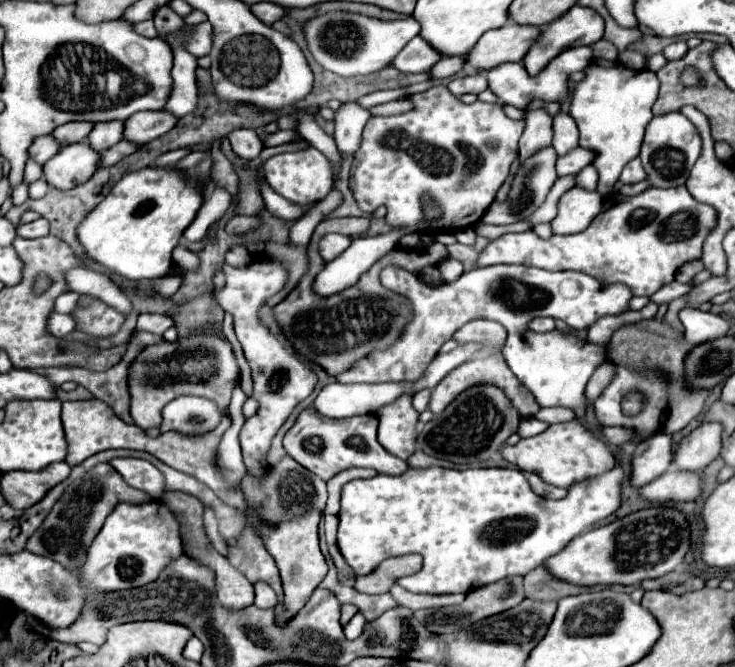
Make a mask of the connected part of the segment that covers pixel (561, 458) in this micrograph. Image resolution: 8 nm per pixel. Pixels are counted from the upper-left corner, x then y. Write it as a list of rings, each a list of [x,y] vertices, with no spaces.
[[[580,421],[550,425],[546,431],[534,437],[520,439],[514,447],[504,445],[500,449],[500,455],[520,471],[536,473],[546,483],[562,489],[570,489],[574,483],[592,479],[614,467],[614,457],[610,455],[610,449],[590,431],[586,431],[586,427]]]

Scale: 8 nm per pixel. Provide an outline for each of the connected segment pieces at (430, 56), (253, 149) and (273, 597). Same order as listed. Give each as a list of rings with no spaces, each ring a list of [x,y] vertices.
[[[414,37],[392,61],[392,65],[400,73],[426,73],[430,67],[418,67],[418,65],[434,65],[438,63],[438,53],[420,37]]]
[[[236,129],[230,133],[230,145],[242,159],[256,159],[262,151],[262,141],[254,129]]]
[[[258,581],[254,583],[254,589],[256,589],[256,599],[254,599],[254,605],[258,609],[272,609],[276,603],[278,603],[278,595],[274,593],[274,589],[264,583],[264,581]]]

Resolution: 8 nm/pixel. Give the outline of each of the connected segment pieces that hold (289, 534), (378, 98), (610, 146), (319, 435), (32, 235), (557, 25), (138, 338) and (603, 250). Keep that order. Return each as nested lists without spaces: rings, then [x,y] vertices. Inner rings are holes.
[[[312,511],[306,517],[300,517],[298,521],[280,523],[262,533],[264,546],[274,558],[282,583],[286,585],[286,621],[294,617],[306,605],[312,591],[326,577],[326,571],[328,571],[326,559],[318,545],[318,521],[320,521],[320,515]]]
[[[394,89],[394,91],[374,91],[374,93],[368,93],[368,95],[362,95],[360,99],[356,99],[356,103],[360,107],[372,107],[372,105],[378,105],[378,103],[386,103],[386,101],[394,101],[394,99],[400,99],[404,93],[404,89]]]
[[[594,59],[586,69],[586,77],[576,85],[570,115],[580,129],[580,147],[594,153],[592,165],[600,175],[600,195],[610,195],[624,165],[638,157],[644,129],[652,119],[652,105],[658,97],[658,87],[656,73],[646,69],[636,71],[620,61],[606,59]]]
[[[312,407],[304,409],[296,423],[290,427],[290,431],[284,437],[284,449],[286,453],[298,461],[302,467],[312,471],[316,477],[328,481],[336,473],[346,471],[350,467],[378,467],[378,455],[380,453],[380,473],[388,475],[400,475],[408,469],[406,461],[398,459],[396,455],[390,455],[376,437],[378,419],[374,415],[362,415],[362,417],[348,417],[348,419],[328,419],[316,413]]]
[[[38,219],[38,221],[32,221],[32,223],[26,223],[26,225],[20,225],[16,229],[18,237],[26,237],[26,239],[36,239],[36,237],[44,237],[48,233],[48,223],[46,219]]]
[[[574,5],[574,7],[568,9],[562,17],[554,19],[552,23],[548,23],[548,25],[540,31],[540,37],[538,37],[536,43],[528,49],[528,53],[524,55],[522,65],[526,67],[526,71],[528,71],[530,75],[538,75],[556,55],[560,55],[564,49],[570,49],[572,45],[576,45],[578,39],[580,39],[580,45],[592,45],[592,43],[600,41],[600,39],[602,39],[602,31],[604,31],[604,19],[602,19],[594,9]]]
[[[134,331],[132,337],[130,337],[130,343],[136,343],[136,345],[140,345],[140,349],[146,349],[146,347],[150,347],[150,345],[162,343],[162,337],[160,337],[160,335],[146,333],[146,331]]]
[[[684,185],[674,189],[650,187],[644,193],[634,197],[614,193],[612,199],[608,197],[604,201],[602,211],[594,217],[594,221],[590,223],[590,227],[586,227],[586,231],[576,235],[552,235],[544,243],[534,231],[506,233],[484,247],[484,251],[478,255],[476,265],[484,267],[484,265],[498,265],[498,263],[518,263],[518,265],[540,267],[546,271],[580,271],[594,279],[602,279],[606,283],[622,283],[630,287],[634,297],[650,297],[662,285],[674,281],[676,271],[684,263],[700,259],[702,243],[710,227],[714,227],[714,219],[716,219],[716,211],[710,205],[698,203],[686,191]]]

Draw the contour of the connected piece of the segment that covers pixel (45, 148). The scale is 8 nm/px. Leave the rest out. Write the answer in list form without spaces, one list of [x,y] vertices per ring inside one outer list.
[[[44,135],[44,137],[38,137],[30,149],[28,149],[28,157],[34,159],[36,163],[44,165],[50,157],[54,157],[54,153],[58,153],[60,145],[52,139],[52,135]]]

